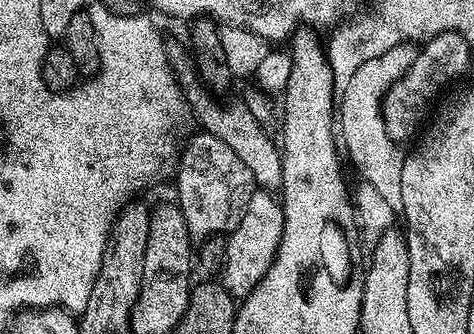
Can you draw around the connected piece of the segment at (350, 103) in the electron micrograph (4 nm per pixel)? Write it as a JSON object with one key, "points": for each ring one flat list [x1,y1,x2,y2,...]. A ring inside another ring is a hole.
{"points":[[402,42,391,47,390,51,385,51,378,58,367,59,367,62,355,71,350,82,347,83,346,90,339,95,337,105,341,141,344,148,345,145,347,147,349,157,359,173,358,176,373,184,397,217,402,216,405,211,402,189,405,153,390,138,381,111,386,93,414,65,418,52,414,44]]}

